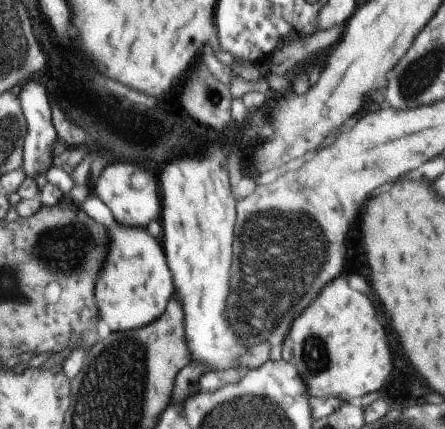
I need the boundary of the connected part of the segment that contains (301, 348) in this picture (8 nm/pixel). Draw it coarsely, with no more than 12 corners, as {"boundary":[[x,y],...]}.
{"boundary":[[330,281],[293,323],[310,398],[380,389],[392,361],[370,301]]}

